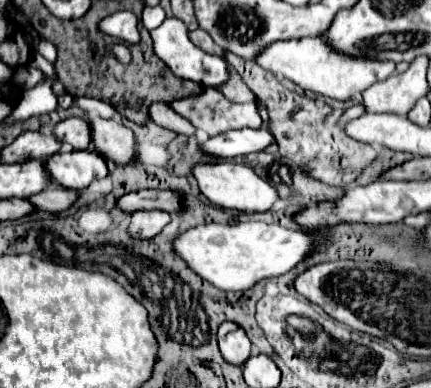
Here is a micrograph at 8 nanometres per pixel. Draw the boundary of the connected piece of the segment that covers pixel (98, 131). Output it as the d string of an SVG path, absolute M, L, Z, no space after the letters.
M92 117L88 121L94 129L94 149L98 149L98 153L118 165L134 165L138 161L136 139L128 127L102 117Z

